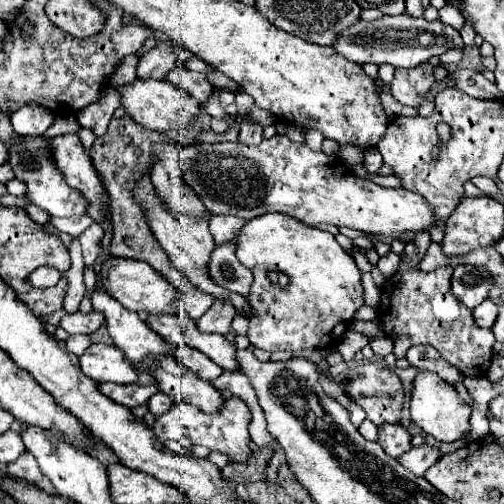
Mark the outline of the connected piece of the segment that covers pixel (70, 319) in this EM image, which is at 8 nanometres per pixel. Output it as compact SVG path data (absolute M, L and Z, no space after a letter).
M75 312L75 314L65 314L59 322L59 326L67 332L67 334L93 334L101 324L105 322L105 316L101 312Z

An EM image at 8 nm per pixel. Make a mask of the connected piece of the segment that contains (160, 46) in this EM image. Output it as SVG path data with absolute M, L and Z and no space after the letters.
M173 40L157 42L157 46L153 50L143 54L137 64L137 78L139 80L147 80L147 78L163 80L165 74L177 66L173 46L175 46Z

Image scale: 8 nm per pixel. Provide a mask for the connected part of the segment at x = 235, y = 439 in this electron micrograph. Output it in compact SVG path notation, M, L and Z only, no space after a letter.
M241 398L225 400L223 410L219 410L219 414L203 414L199 408L195 408L187 402L175 402L167 414L157 416L157 420L153 424L153 432L161 442L179 440L179 443L187 448L190 448L191 444L201 444L209 450L217 450L221 454L227 454L231 462L247 464L251 454L253 454L251 438L247 432L249 422L251 422L251 412Z

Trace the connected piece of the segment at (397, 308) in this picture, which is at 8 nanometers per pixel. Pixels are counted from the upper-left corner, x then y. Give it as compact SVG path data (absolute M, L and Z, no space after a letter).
M419 234L415 242L409 242L401 254L397 272L381 288L381 304L377 306L377 320L383 332L393 340L397 358L405 358L405 352L415 344L433 346L443 360L453 364L463 372L463 376L487 376L493 358L495 336L491 330L475 326L471 310L467 310L451 294L451 274L453 268L437 268L429 274L417 268L419 260L431 244L429 234Z

